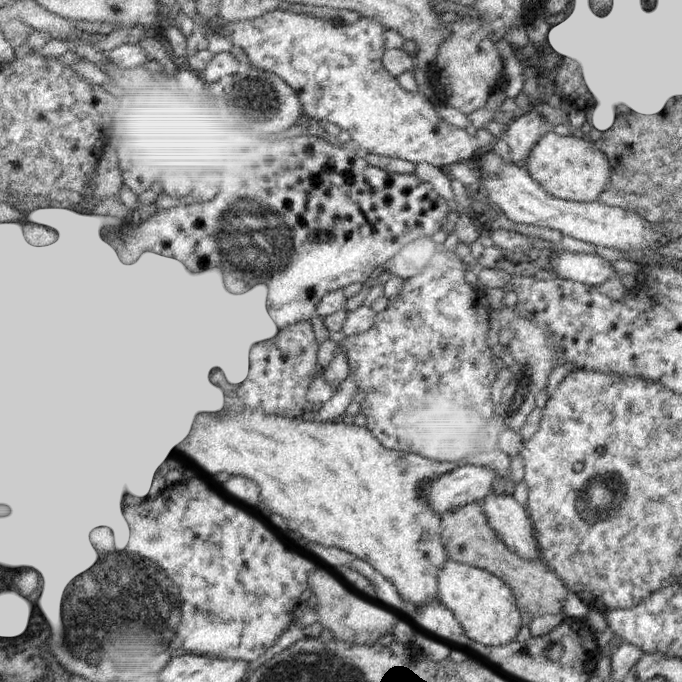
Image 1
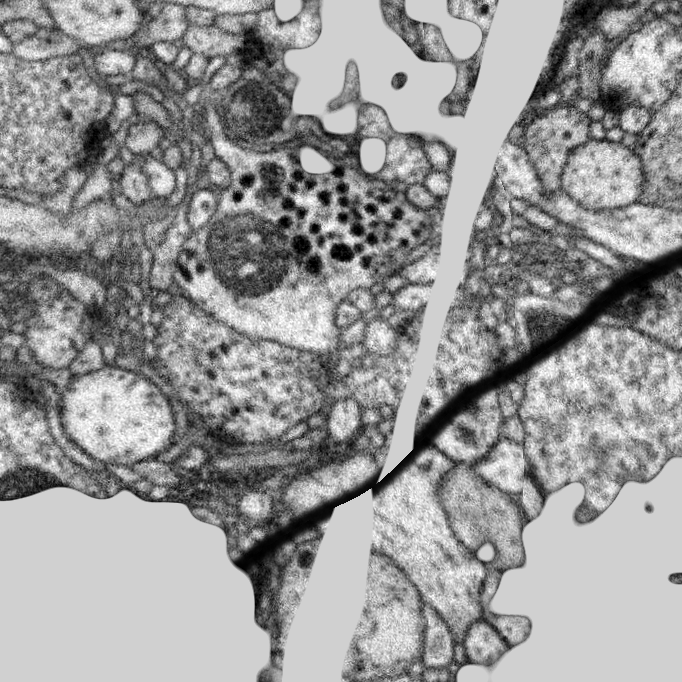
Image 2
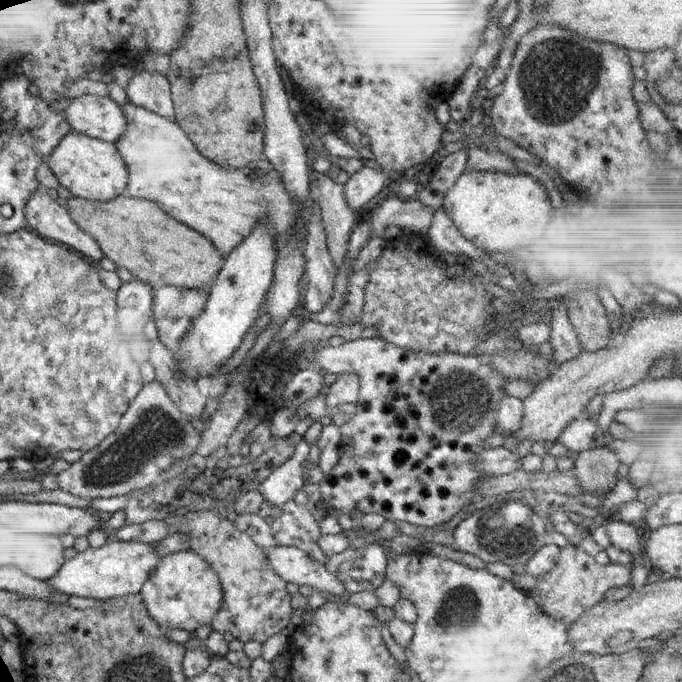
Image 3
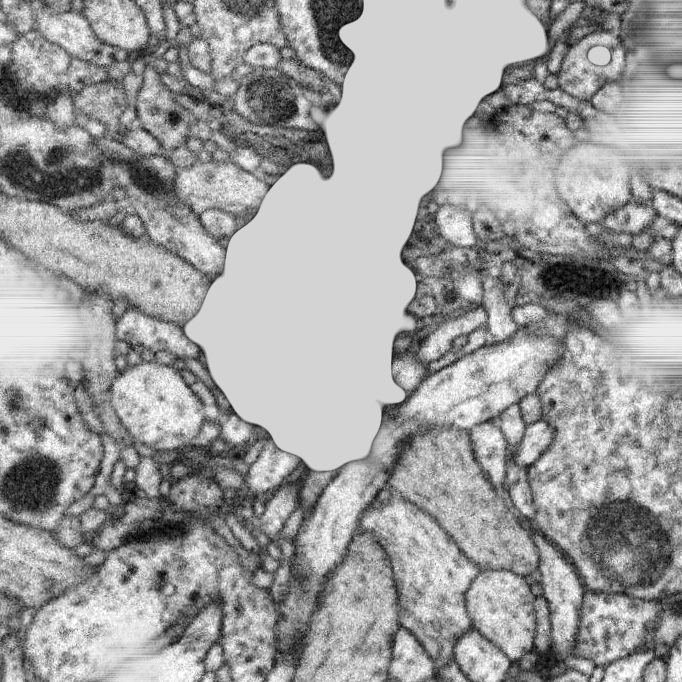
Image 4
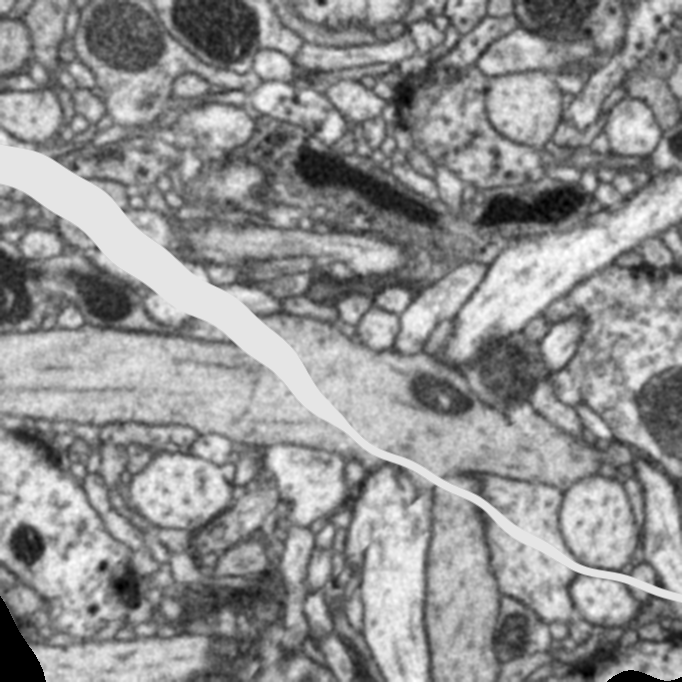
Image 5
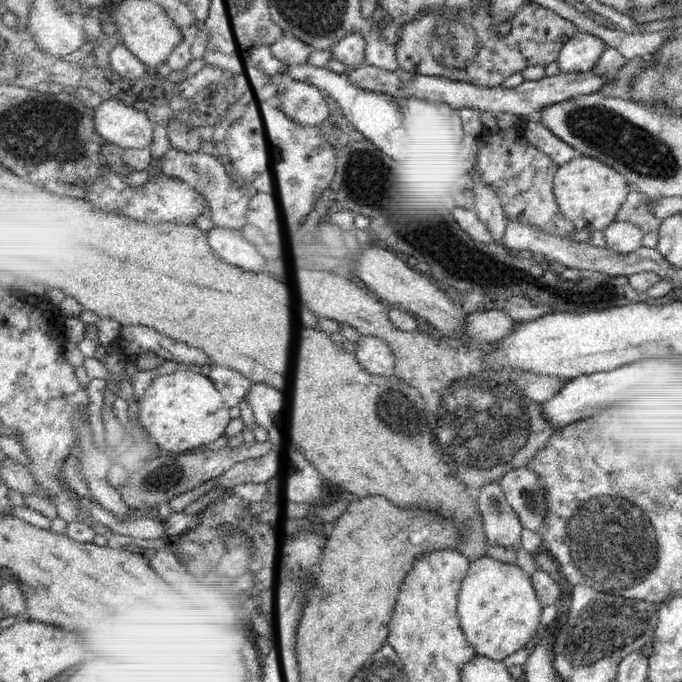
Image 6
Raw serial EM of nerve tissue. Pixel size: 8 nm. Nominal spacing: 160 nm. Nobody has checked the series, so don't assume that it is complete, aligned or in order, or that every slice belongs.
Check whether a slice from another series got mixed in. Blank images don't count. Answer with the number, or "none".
none

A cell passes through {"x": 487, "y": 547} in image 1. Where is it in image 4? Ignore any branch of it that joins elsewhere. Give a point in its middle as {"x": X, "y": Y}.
{"x": 448, "y": 482}

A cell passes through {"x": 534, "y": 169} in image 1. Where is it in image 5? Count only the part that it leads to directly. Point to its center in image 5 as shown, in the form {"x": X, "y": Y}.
{"x": 526, "y": 106}

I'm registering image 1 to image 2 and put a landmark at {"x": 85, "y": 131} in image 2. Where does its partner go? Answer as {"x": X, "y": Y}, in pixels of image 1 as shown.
{"x": 88, "y": 123}

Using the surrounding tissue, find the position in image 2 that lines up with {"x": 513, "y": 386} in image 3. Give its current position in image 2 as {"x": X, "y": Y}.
{"x": 191, "y": 245}

